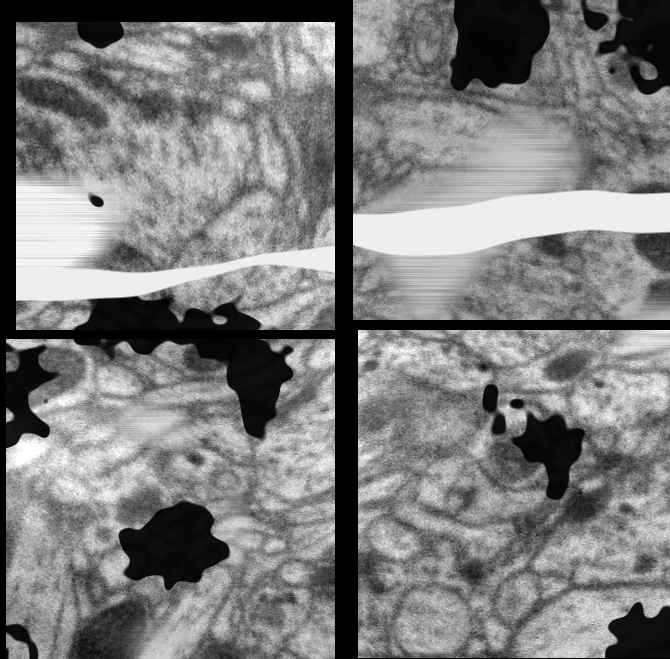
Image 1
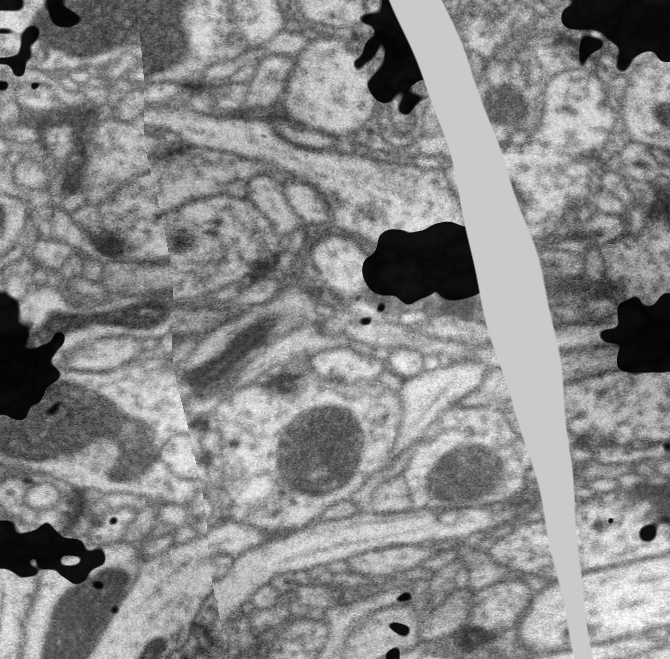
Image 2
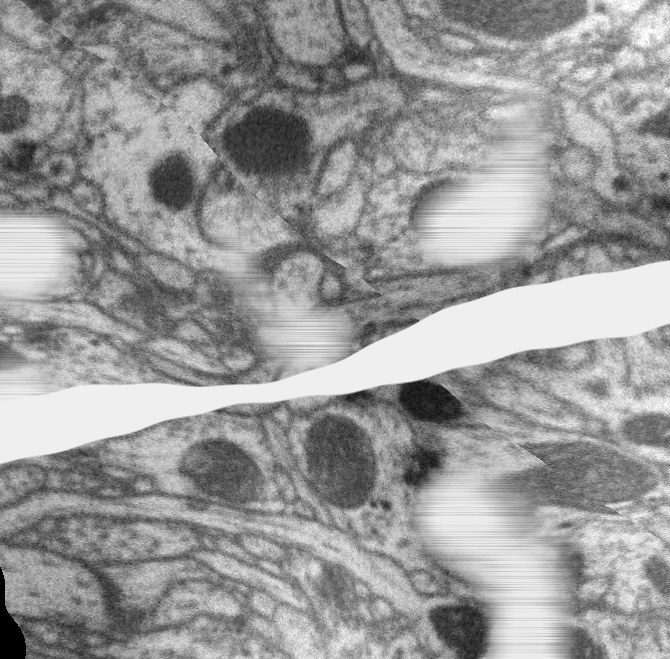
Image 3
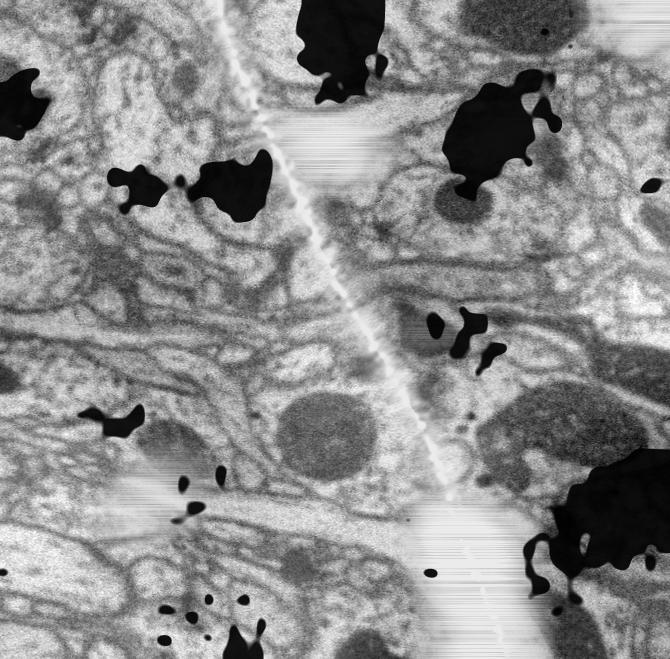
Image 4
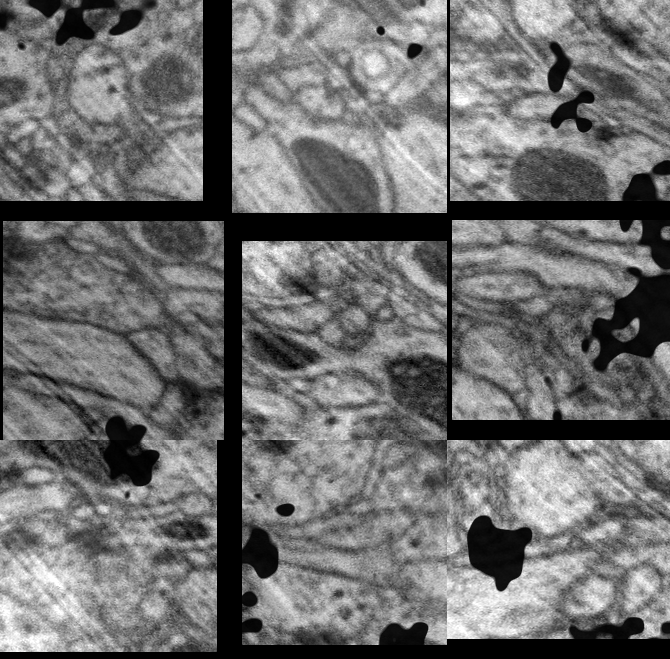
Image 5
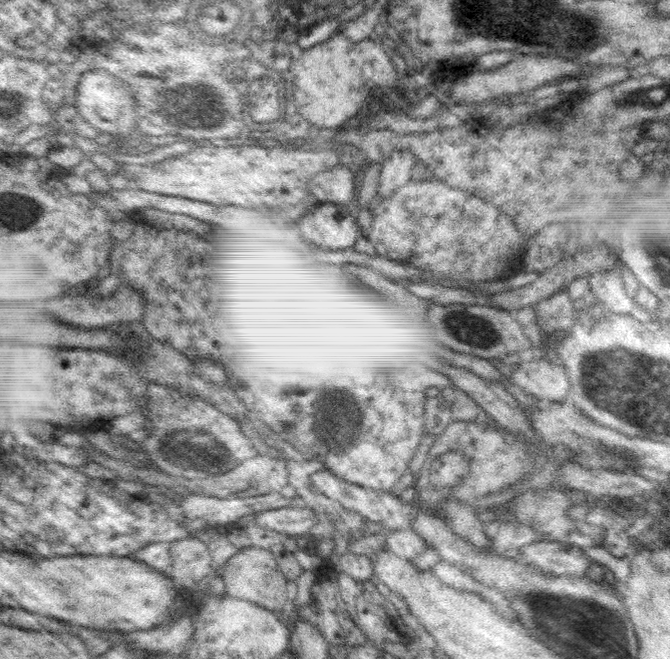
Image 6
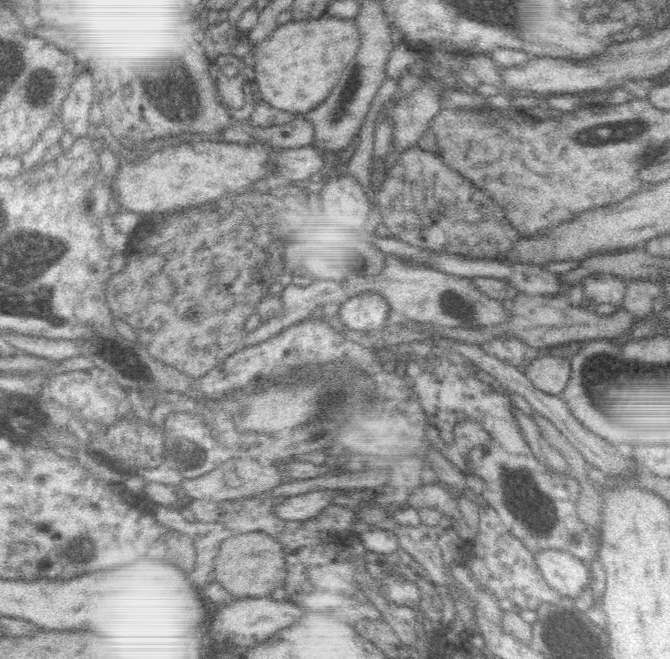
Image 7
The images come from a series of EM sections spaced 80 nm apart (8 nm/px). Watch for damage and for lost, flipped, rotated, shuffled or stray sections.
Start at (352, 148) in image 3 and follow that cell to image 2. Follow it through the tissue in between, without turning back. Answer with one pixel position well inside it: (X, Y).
(306, 202)

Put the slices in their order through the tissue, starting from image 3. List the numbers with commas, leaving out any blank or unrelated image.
3, 4, 2, 5, 6, 1, 7

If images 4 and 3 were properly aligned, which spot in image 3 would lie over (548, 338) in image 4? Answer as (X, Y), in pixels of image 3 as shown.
(566, 399)

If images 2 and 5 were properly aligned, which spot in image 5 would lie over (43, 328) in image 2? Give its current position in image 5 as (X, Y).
(391, 358)

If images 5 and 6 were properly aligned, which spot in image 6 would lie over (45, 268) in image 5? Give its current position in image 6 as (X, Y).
(43, 497)

